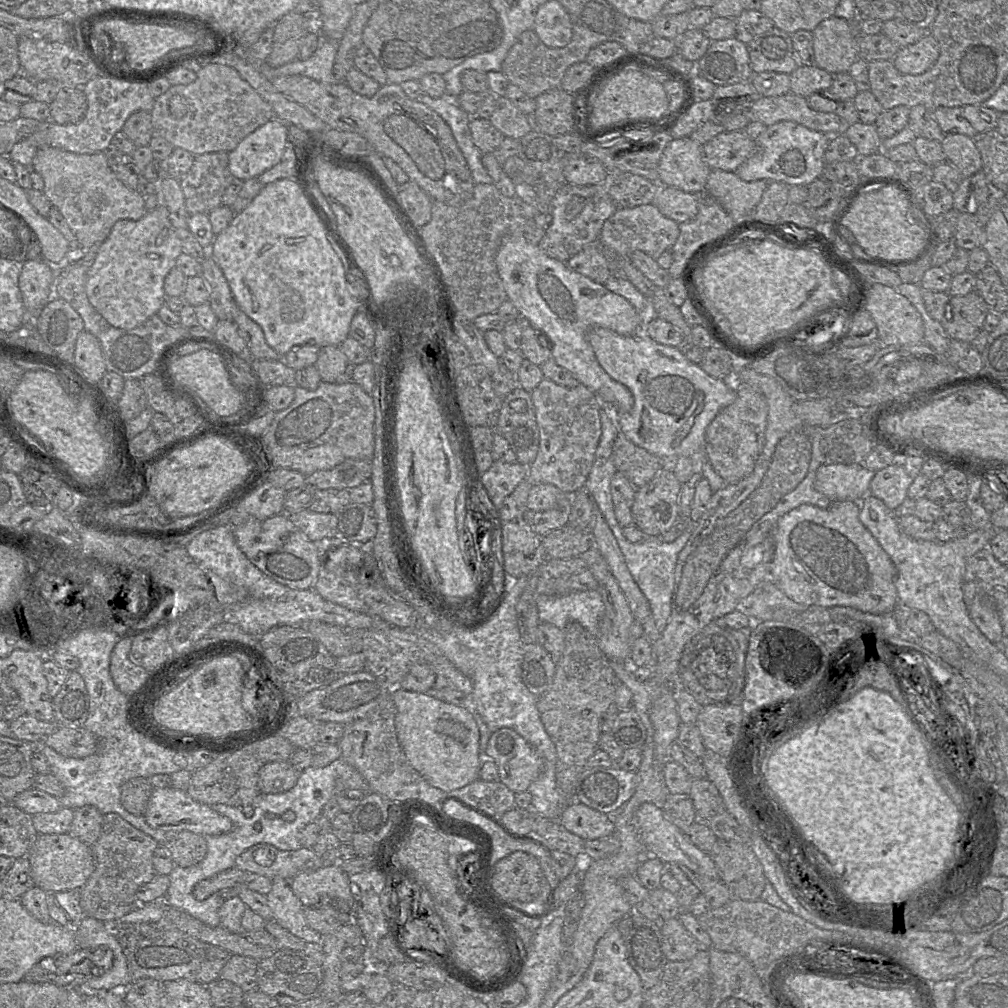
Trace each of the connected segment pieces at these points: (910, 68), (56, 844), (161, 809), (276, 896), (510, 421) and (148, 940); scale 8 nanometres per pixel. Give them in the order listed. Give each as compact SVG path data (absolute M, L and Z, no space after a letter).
M931 33L916 43L900 47L892 59L900 72L918 75L929 70L939 57L939 44Z
M68 832L38 834L28 854L34 885L46 892L78 891L95 869L95 861L88 845Z
M171 786L153 788L144 815L147 823L166 833L177 833L183 830L200 835L221 835L232 831L233 822L216 812L211 806L191 798L185 790Z
M282 877L271 880L272 888L266 894L266 899L272 911L272 919L296 937L321 946L321 935L306 922L303 905L292 891L289 880Z
M516 387L502 400L494 428L509 443L517 462L530 466L536 459L540 435L531 394Z
M170 919L142 923L120 923L117 921L114 934L127 959L132 982L152 978L161 983L186 979L207 985L220 977L221 970L229 960L228 951L202 942L181 931Z

